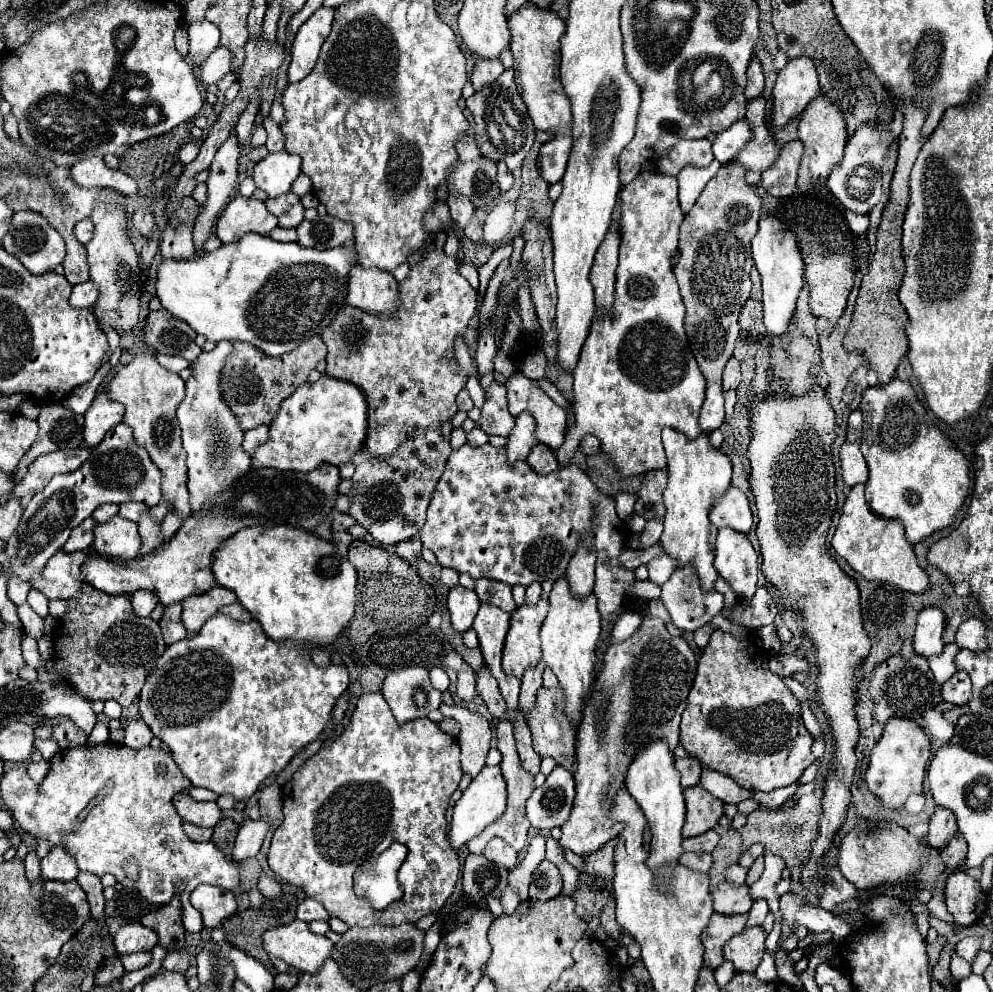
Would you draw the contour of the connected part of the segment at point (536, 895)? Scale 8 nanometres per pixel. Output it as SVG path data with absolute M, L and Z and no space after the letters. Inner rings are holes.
M544 860L532 874L528 898L548 902L560 894L562 894L562 876L552 862Z

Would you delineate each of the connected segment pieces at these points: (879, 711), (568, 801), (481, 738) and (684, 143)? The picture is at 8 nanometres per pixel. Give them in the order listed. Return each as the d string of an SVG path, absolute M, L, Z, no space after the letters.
M892 656L872 672L870 694L874 700L874 718L882 724L886 724L888 718L916 720L926 710L930 710L942 702L940 688L942 686L934 680L926 658L912 656L910 660L902 660L900 656Z
M556 766L526 802L526 816L532 828L548 832L556 826L564 826L572 810L572 800L574 778L566 768Z
M440 704L440 712L442 716L454 718L460 724L458 744L462 750L462 770L474 778L484 768L486 764L484 760L490 750L492 732L490 732L488 720L460 706Z
M702 138L702 140L680 140L664 158L658 160L658 170L666 172L670 176L678 176L678 172L686 166L710 166L710 162L714 160L712 148L710 148L710 140Z

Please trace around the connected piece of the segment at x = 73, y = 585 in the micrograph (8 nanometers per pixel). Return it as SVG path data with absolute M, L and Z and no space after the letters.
M58 550L42 570L42 576L34 580L36 590L40 590L48 600L68 600L78 594L82 586L80 568L92 550L82 550L74 554L66 554Z

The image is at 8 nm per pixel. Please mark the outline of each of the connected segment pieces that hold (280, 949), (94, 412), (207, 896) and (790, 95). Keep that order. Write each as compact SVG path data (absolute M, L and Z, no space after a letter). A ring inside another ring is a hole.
M302 920L272 928L262 936L262 940L268 956L282 958L290 968L310 974L318 972L318 968L334 948L334 944L326 936L312 934L308 930L308 924Z
M100 390L92 402L92 406L84 414L84 442L88 448L98 446L104 434L122 422L124 406L108 400L106 392Z
M198 886L190 898L196 910L200 910L204 928L212 930L220 926L226 918L230 918L236 912L236 900L232 892L220 890L216 886Z
M806 56L790 60L778 74L772 90L772 126L784 128L792 118L798 118L818 94L820 84L814 62Z

